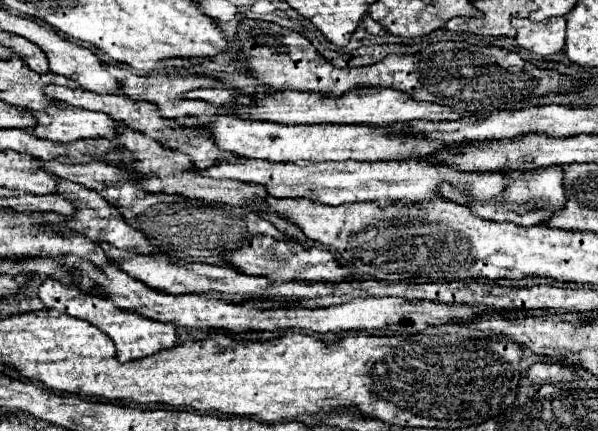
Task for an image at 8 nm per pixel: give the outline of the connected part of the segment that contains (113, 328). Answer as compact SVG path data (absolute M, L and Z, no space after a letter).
M49 277L49 279L45 279L41 283L39 299L47 305L49 311L55 309L59 313L79 317L79 319L89 321L91 325L95 325L105 335L109 335L111 341L115 343L117 359L121 363L133 361L133 359L143 359L143 357L149 357L149 355L153 355L153 353L157 353L161 349L171 349L175 345L175 325L153 321L153 319L147 319L147 317L143 317L139 313L133 313L133 311L123 311L107 297L83 293L81 289L77 289L73 285L63 285L57 279Z

